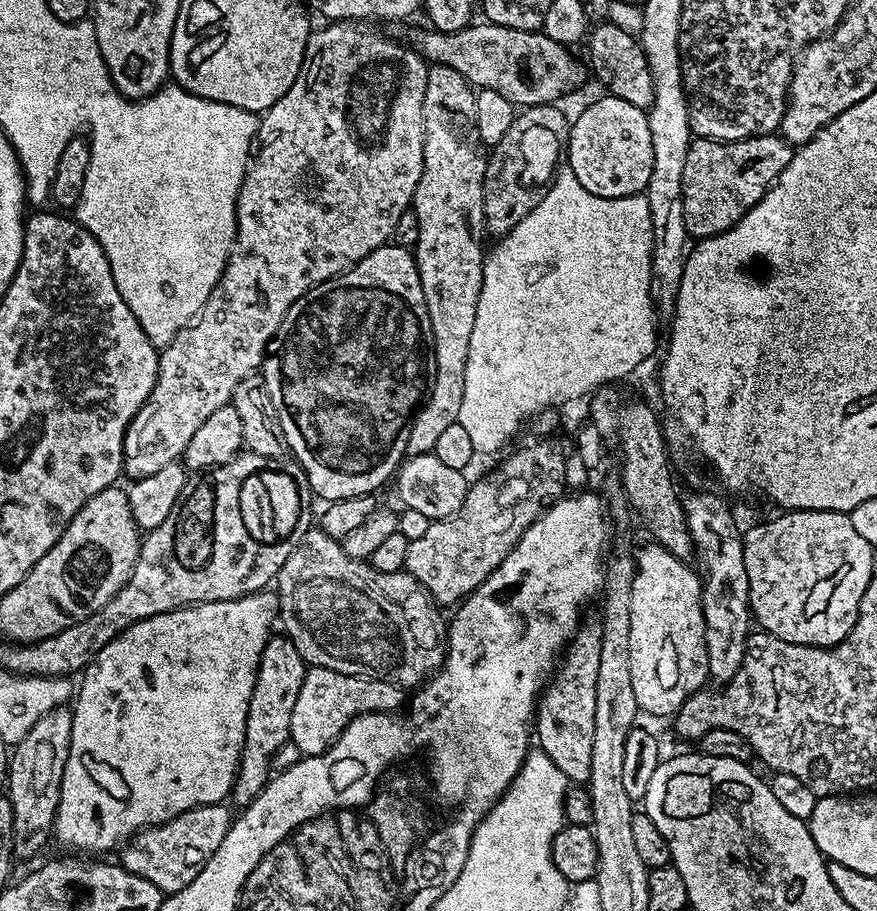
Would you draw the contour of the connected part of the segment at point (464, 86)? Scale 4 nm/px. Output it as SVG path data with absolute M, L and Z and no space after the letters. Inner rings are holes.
M445 64L431 65L426 74L426 94L422 98L422 122L424 123L424 161L422 162L422 178L418 178L418 190L414 190L412 207L410 211L418 218L418 242L414 249L416 265L418 266L418 278L422 278L422 294L426 298L426 314L430 314L430 330L432 331L432 345L434 346L434 382L432 389L428 391L428 399L424 405L417 410L412 423L408 425L410 438L406 442L406 453L408 456L423 456L431 454L434 445L438 443L438 437L448 427L458 424L458 410L462 410L462 393L466 387L466 358L470 354L470 337L474 330L474 318L478 315L478 294L482 290L482 278L484 277L484 258L486 248L480 243L486 237L484 227L484 179L486 178L486 166L488 165L489 153L486 146L480 140L478 134L478 118L474 111L477 89L468 83L458 70L453 70Z

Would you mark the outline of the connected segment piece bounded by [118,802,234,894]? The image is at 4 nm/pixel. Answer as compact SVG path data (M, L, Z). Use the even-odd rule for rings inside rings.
M227 803L207 804L186 810L178 814L178 818L170 818L164 824L155 824L136 833L123 845L118 857L119 863L130 874L138 874L138 878L146 878L146 882L154 882L158 890L171 894L190 886L194 878L210 862L214 850L222 846L222 838L226 838L232 827L234 812Z

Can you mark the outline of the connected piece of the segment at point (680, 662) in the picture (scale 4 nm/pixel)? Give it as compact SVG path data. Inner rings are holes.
M648 542L641 552L635 553L634 559L636 577L630 594L630 682L641 713L671 717L710 680L700 593L702 580L691 563L679 560L655 542Z

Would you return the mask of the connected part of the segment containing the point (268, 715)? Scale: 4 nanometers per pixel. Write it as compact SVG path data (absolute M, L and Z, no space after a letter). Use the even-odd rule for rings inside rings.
M283 634L269 636L262 650L262 658L258 662L258 674L248 703L244 753L240 756L240 765L236 771L236 780L232 784L230 797L233 805L251 804L253 798L266 787L273 775L272 752L289 743L290 717L294 715L294 702L298 699L298 693L302 691L305 671L304 659L302 654L298 654L294 642L290 642Z

